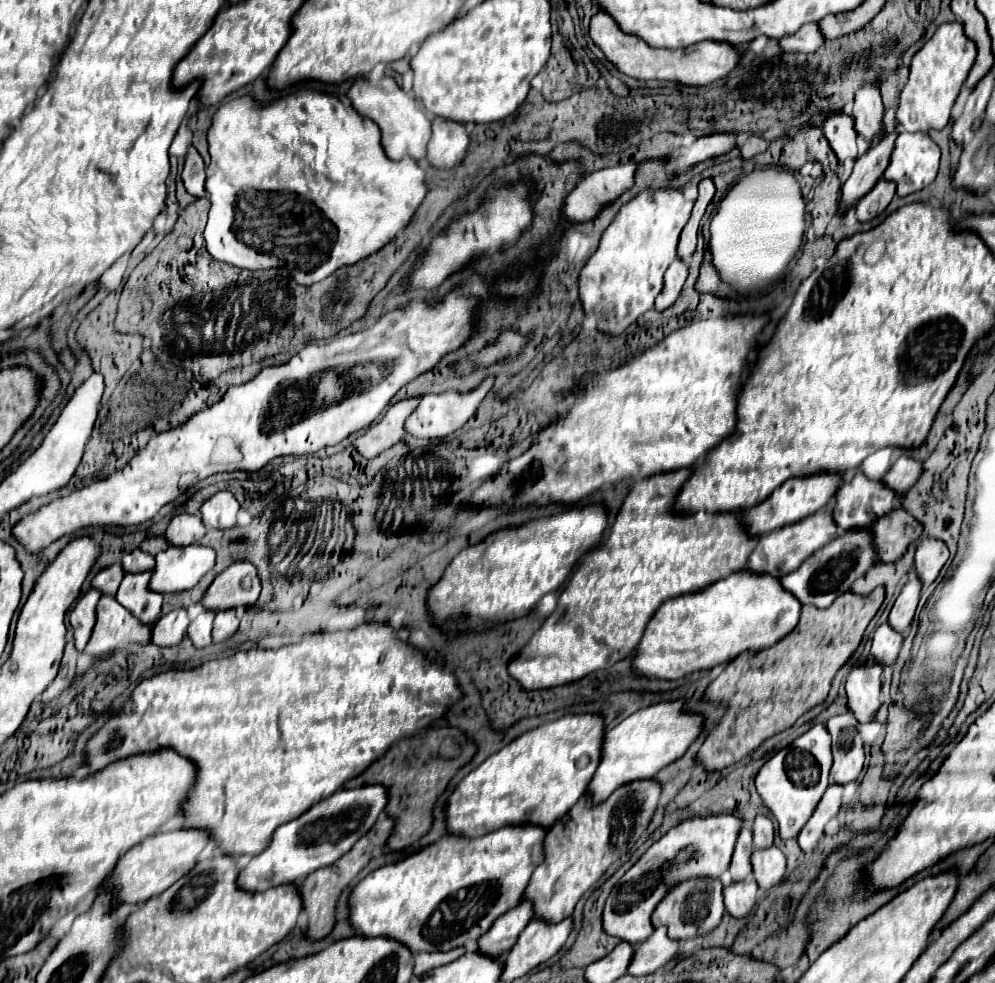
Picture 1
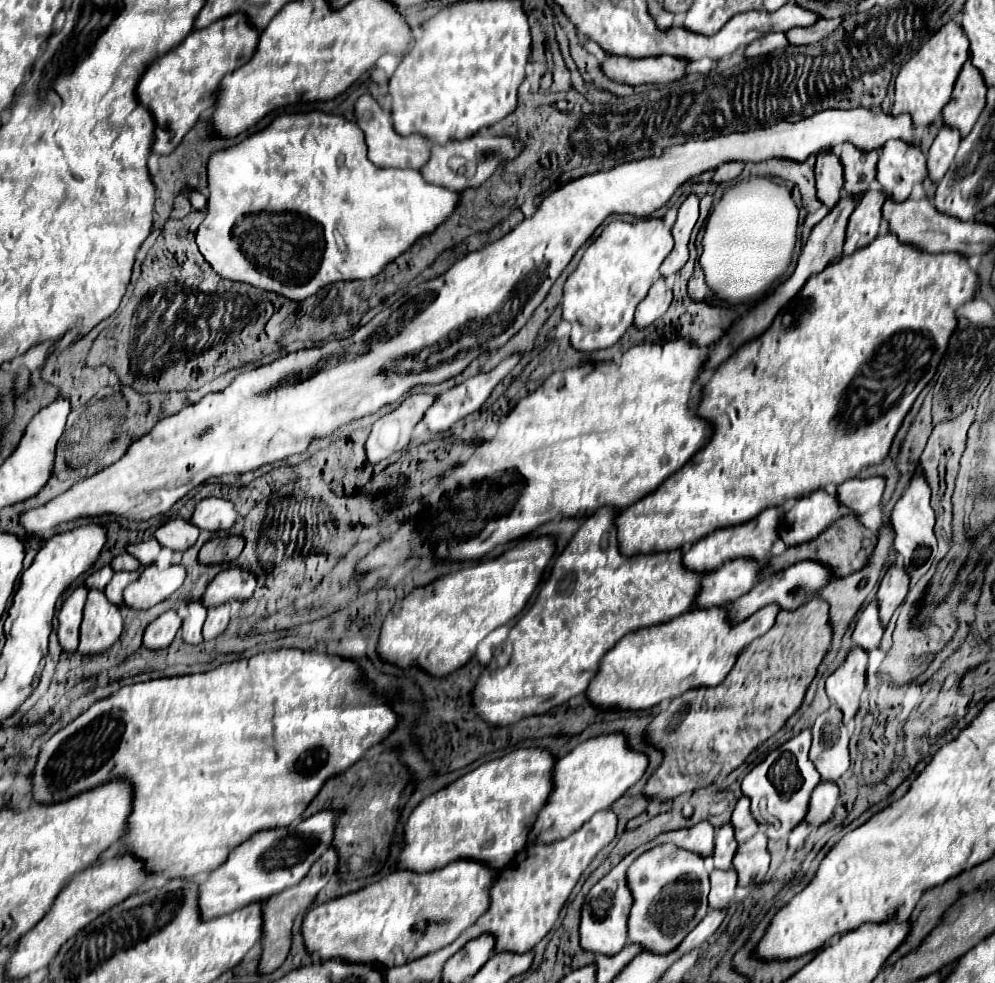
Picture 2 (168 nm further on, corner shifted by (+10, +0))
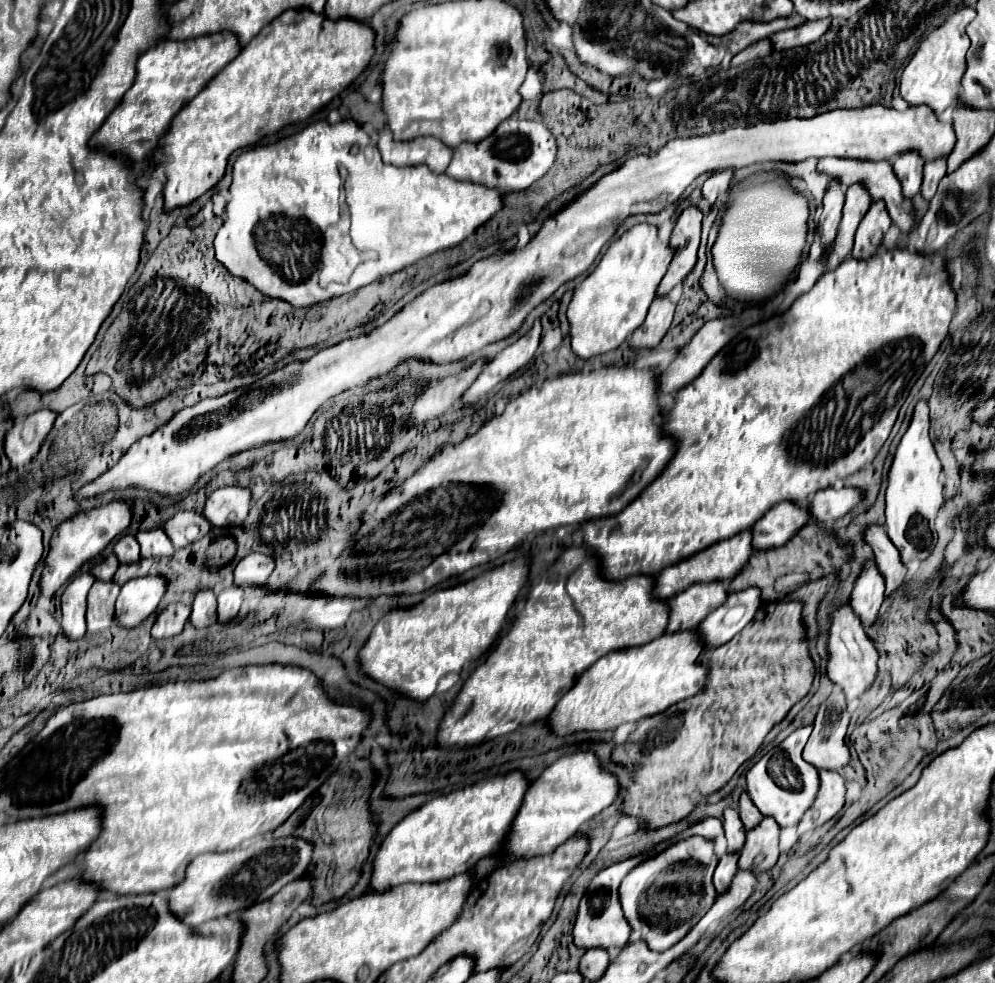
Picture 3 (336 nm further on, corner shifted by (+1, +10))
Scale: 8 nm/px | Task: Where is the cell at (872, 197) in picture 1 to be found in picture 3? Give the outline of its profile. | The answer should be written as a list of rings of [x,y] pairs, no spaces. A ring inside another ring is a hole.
[[[883,201],[873,203],[857,229],[853,257],[855,259],[873,257],[877,251],[877,245],[883,241],[883,235],[889,229],[889,225],[891,225],[891,219],[887,217],[887,209],[883,207]]]

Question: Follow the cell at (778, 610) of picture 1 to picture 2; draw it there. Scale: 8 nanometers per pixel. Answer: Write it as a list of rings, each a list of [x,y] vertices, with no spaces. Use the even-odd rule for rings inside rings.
[[[724,605],[694,607],[678,619],[632,631],[602,659],[600,671],[588,687],[588,697],[598,707],[650,709],[690,687],[718,685],[732,671],[740,653],[774,627],[778,611],[778,605],[766,605],[748,619],[732,623]]]

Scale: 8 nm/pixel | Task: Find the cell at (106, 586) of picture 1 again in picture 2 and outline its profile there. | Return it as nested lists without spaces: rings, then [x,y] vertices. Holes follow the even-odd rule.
[[[106,565],[100,571],[94,571],[92,575],[86,577],[86,587],[88,589],[100,589],[102,591],[106,587],[106,583],[112,579],[112,575],[114,575],[114,571]]]

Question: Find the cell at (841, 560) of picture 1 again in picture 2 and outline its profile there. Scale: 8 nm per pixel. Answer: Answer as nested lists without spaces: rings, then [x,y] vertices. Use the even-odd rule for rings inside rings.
[[[812,559],[800,561],[800,563],[794,563],[778,573],[772,573],[770,579],[762,579],[762,583],[758,583],[758,587],[752,587],[746,595],[742,595],[742,599],[730,603],[728,611],[730,611],[732,621],[742,621],[748,615],[752,615],[754,611],[758,611],[760,607],[770,605],[770,603],[776,603],[782,609],[796,609],[796,607],[808,603],[810,599],[820,597],[820,591],[834,579],[836,579],[836,575],[828,565],[824,565],[820,561],[812,561]]]

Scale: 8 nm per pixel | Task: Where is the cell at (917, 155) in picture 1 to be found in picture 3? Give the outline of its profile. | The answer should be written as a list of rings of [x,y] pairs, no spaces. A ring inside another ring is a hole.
[[[903,153],[893,161],[893,173],[901,183],[901,193],[907,199],[913,199],[919,193],[919,185],[923,179],[923,161],[915,157],[915,153]]]

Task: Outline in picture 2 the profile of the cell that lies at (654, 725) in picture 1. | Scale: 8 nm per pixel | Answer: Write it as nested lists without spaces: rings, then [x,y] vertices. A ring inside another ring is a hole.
[[[622,731],[598,735],[580,743],[574,751],[558,761],[558,767],[554,769],[554,775],[558,777],[558,791],[554,793],[554,799],[550,799],[550,803],[546,803],[546,807],[540,811],[530,831],[530,839],[534,837],[536,843],[550,843],[574,833],[594,813],[610,807],[632,785],[636,785],[646,773],[646,767],[648,755],[632,749]]]

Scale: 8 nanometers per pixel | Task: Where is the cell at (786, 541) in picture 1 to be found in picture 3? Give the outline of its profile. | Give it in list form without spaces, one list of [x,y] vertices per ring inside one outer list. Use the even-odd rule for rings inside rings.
[[[721,581],[695,583],[687,591],[675,595],[669,601],[669,621],[665,633],[677,633],[695,629],[695,625],[715,611],[727,599],[725,585]]]

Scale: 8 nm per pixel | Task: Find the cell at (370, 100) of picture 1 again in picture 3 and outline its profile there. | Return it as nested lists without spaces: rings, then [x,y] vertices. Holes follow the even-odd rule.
[[[389,129],[379,135],[379,153],[387,165],[427,165],[433,173],[445,173],[453,157],[453,149],[443,145],[439,139],[421,137],[413,141],[393,141]]]

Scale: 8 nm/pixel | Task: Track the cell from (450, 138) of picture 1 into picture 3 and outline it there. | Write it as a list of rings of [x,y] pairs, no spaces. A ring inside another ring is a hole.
[[[507,119],[503,121],[493,135],[479,143],[461,143],[453,151],[453,161],[447,167],[447,175],[457,181],[471,181],[483,185],[495,185],[499,189],[525,191],[537,183],[555,163],[557,145],[553,133],[541,121],[525,119]]]

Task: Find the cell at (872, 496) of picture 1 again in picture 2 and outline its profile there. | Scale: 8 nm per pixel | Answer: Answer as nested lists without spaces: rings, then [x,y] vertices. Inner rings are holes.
[[[824,489],[808,493],[796,499],[792,507],[786,507],[780,539],[788,547],[794,543],[806,543],[826,531],[844,513],[848,513],[848,509],[838,501],[836,493]]]

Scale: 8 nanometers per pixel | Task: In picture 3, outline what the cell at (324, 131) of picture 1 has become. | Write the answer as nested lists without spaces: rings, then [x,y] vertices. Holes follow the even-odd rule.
[[[351,119],[339,121],[335,125],[329,125],[327,121],[315,121],[293,137],[281,139],[267,147],[255,147],[255,149],[243,151],[233,167],[233,183],[229,189],[231,199],[226,206],[225,223],[215,237],[217,261],[231,275],[245,279],[247,283],[251,281],[251,285],[257,287],[265,297],[281,299],[281,301],[287,301],[295,309],[303,309],[303,307],[311,307],[327,299],[357,291],[373,281],[379,281],[385,275],[393,275],[409,265],[415,265],[417,261],[437,251],[457,247],[469,235],[473,235],[481,225],[485,225],[497,211],[503,209],[505,193],[501,189],[471,183],[471,181],[455,181],[447,175],[435,175],[427,167],[421,167],[421,165],[407,167],[407,169],[385,165],[377,149],[373,151],[373,157],[365,155],[367,143],[369,143],[369,135]],[[339,163],[347,169],[345,191],[347,191],[347,205],[351,213],[353,245],[359,251],[373,251],[377,259],[365,261],[363,265],[359,265],[347,285],[329,285],[327,289],[319,289],[315,265],[303,265],[299,261],[299,271],[283,271],[275,263],[273,265],[267,263],[259,255],[257,243],[253,239],[253,229],[259,221],[267,221],[269,217],[277,217],[277,215],[283,215],[295,221],[305,219],[317,231],[323,231],[325,227],[337,223],[339,221]]]

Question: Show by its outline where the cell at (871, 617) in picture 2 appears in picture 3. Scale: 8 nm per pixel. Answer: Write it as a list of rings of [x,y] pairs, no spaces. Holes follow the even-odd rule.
[[[865,561],[851,591],[851,609],[855,611],[855,615],[859,615],[865,629],[869,629],[875,623],[879,605],[883,603],[885,597],[883,593],[885,593],[883,575],[877,571],[873,561]]]

